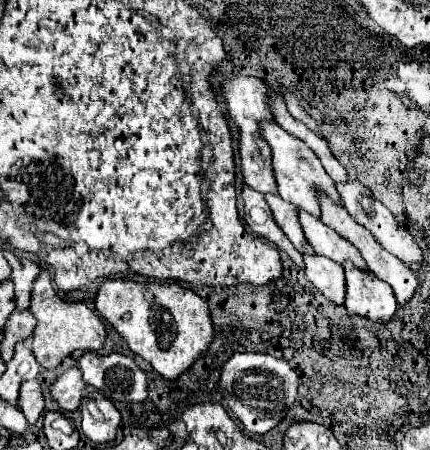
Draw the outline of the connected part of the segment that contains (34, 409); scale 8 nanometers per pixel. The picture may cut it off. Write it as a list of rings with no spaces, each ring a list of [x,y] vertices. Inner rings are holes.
[[[27,380],[27,382],[21,384],[19,408],[23,410],[29,424],[35,424],[39,420],[39,416],[45,408],[45,402],[43,402],[43,394],[41,394],[37,380]]]

